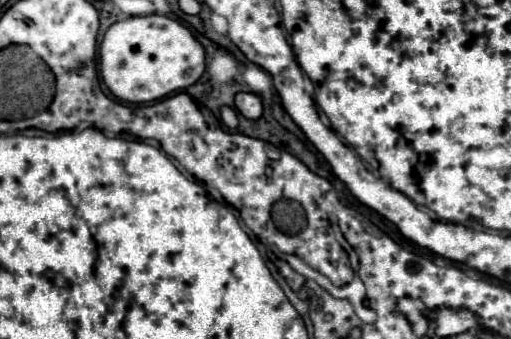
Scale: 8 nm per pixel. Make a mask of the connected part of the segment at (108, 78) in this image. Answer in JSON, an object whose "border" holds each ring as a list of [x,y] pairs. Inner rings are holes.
{"border":[[[131,16],[111,24],[105,32],[99,44],[99,68],[113,96],[141,104],[195,84],[205,70],[205,52],[185,26],[167,16]]]}

